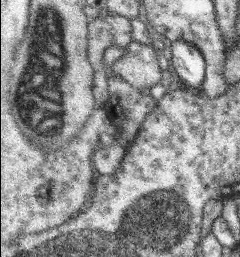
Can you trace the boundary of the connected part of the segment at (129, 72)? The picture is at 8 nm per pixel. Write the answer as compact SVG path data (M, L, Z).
M132 42L124 56L109 68L109 74L124 79L136 89L150 89L162 79L162 69L153 46Z

